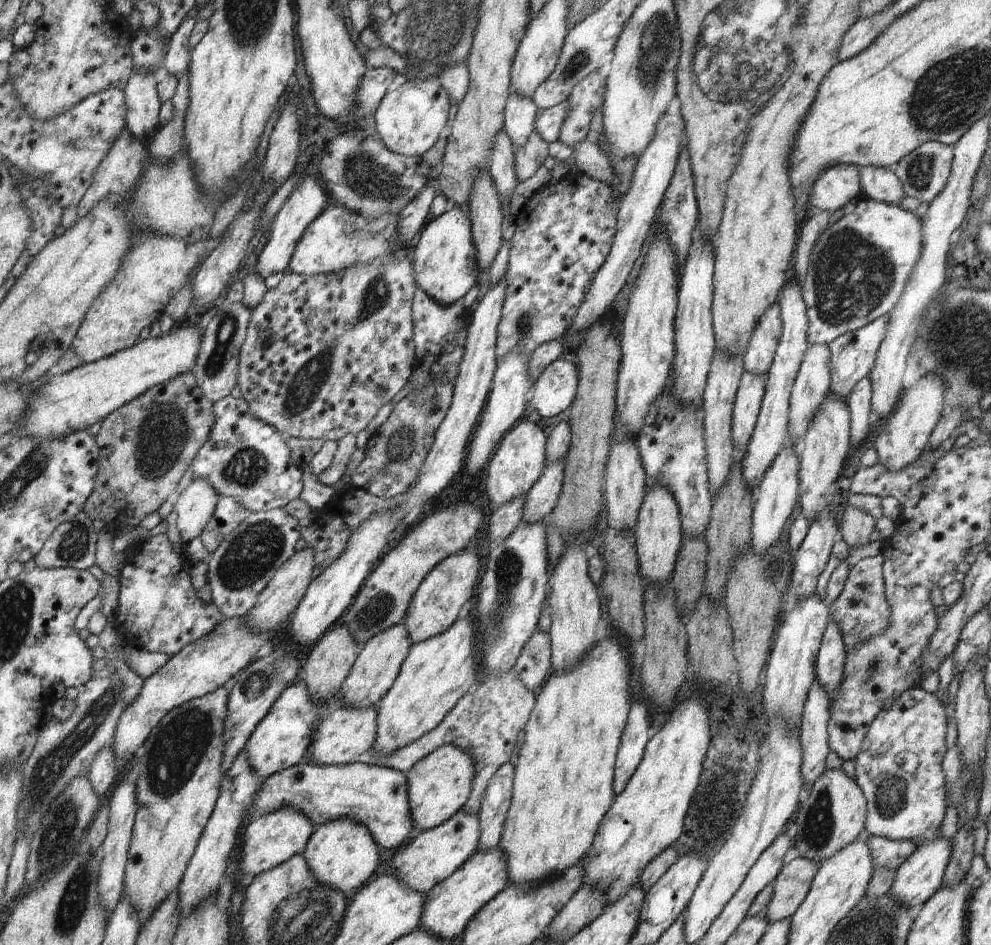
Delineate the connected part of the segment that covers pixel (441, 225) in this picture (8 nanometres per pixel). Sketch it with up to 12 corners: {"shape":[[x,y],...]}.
{"shape":[[467,207],[429,219],[415,284],[440,305],[481,276]]}

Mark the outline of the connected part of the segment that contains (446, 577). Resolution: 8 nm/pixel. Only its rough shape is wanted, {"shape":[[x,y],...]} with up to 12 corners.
{"shape":[[463,549],[424,578],[402,623],[413,644],[442,635],[471,599],[484,558]]}

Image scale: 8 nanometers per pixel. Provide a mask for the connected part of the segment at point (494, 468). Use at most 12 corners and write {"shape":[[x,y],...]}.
{"shape":[[534,422],[502,436],[486,464],[493,508],[524,497],[545,469]]}

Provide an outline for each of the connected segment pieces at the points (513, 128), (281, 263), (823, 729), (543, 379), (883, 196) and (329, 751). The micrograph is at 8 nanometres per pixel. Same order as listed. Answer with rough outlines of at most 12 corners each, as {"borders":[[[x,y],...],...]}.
{"borders":[[[509,92],[503,128],[520,148],[534,131],[532,97]],[[303,174],[269,231],[254,272],[287,272],[304,230],[326,210],[316,175]],[[818,681],[799,726],[805,793],[827,769],[830,697]],[[550,363],[533,384],[540,416],[566,411],[577,393],[579,369]],[[859,167],[863,198],[896,205],[905,197],[889,167]],[[339,706],[317,723],[303,762],[359,763],[377,708]]]}

